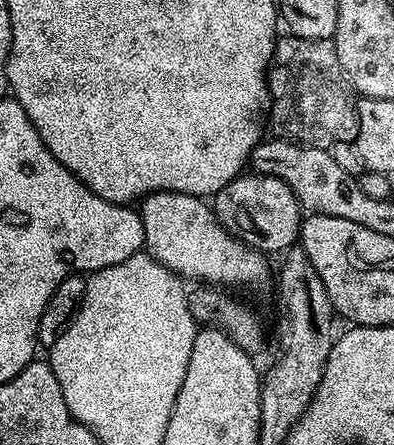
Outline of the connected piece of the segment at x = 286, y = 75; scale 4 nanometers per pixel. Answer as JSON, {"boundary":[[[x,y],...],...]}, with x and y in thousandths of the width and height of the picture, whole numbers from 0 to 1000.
{"boundary":[[[713,79],[698,92],[695,146],[678,169],[688,211],[688,299],[779,333],[840,335],[911,299],[909,213],[863,144],[845,90]]]}

